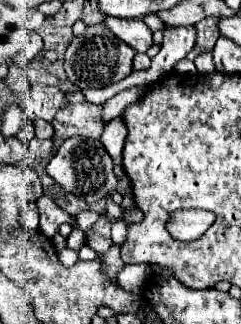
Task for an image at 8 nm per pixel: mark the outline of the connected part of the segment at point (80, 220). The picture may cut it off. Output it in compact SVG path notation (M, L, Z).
M81 211L81 213L75 215L75 225L77 225L79 229L87 231L87 229L97 221L97 219L99 219L97 213L93 213L93 211Z

